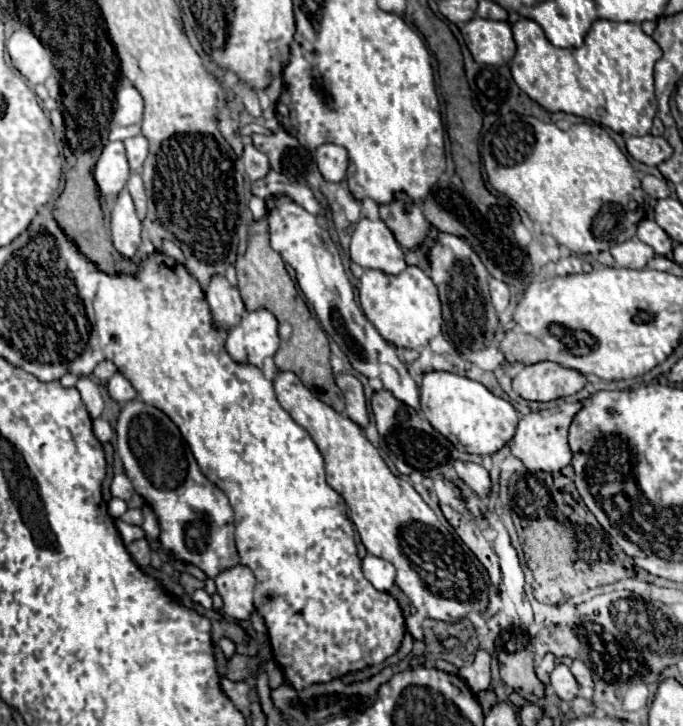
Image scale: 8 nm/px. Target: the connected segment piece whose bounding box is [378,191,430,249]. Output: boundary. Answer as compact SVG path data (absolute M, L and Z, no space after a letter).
M404 191L394 193L394 199L390 203L380 203L378 209L380 219L390 227L404 249L414 249L424 241L430 223L424 219L422 209Z

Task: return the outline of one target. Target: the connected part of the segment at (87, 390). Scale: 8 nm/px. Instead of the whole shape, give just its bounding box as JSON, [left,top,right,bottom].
[76,377,104,419]

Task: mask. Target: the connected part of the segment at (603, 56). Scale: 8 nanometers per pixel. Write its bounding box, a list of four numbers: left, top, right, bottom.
[510,19,662,137]

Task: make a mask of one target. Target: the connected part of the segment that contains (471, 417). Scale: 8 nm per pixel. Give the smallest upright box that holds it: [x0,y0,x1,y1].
[420,371,518,455]

